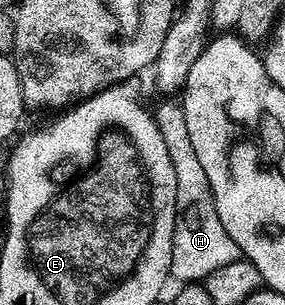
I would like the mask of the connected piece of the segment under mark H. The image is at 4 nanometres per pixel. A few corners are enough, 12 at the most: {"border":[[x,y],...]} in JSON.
{"border":[[183,104],[154,109],[174,165],[168,272],[200,283],[241,260],[222,227]]}

